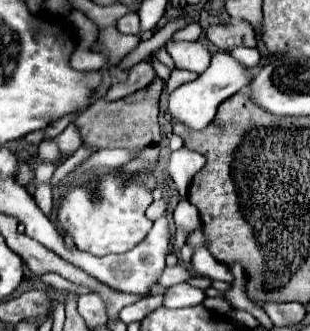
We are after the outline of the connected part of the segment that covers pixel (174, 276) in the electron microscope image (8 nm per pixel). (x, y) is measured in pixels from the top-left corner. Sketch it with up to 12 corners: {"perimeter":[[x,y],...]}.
{"perimeter":[[183,265],[165,267],[159,283],[173,287],[191,277]]}

